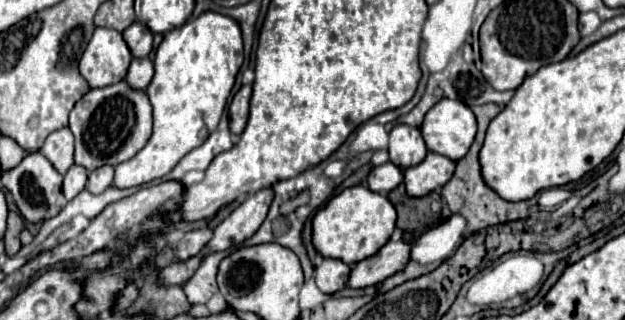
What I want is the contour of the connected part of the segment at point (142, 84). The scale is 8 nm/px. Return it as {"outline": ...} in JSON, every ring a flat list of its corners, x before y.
{"outline":[[133,58,129,72,127,72,127,84,135,90,145,90,153,78,153,64,149,58]]}

